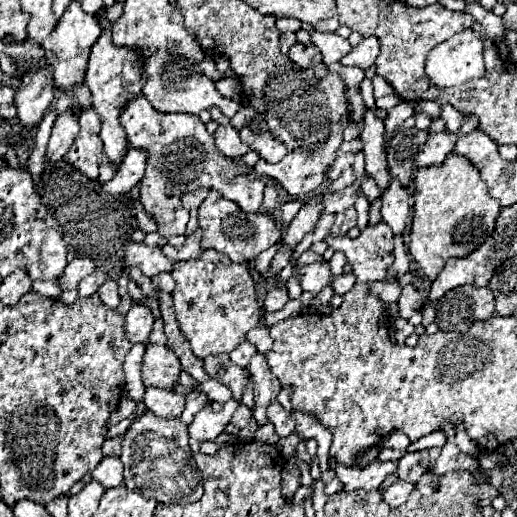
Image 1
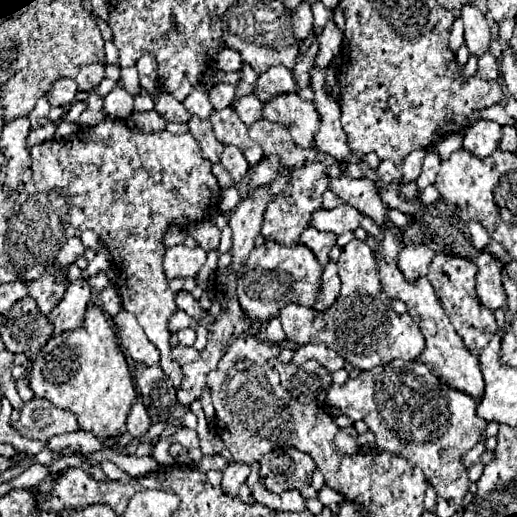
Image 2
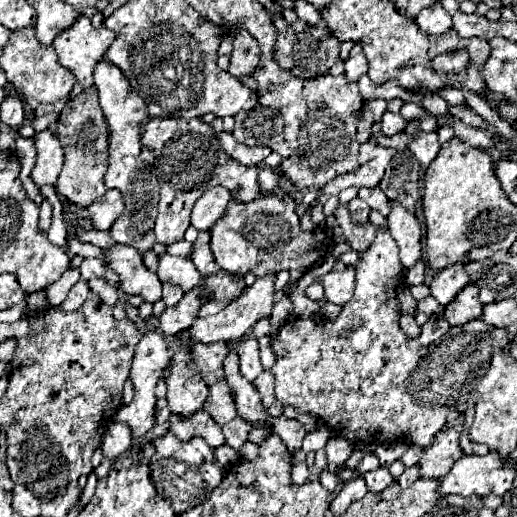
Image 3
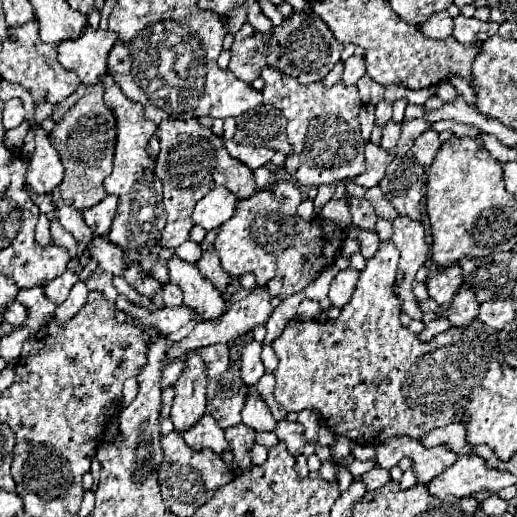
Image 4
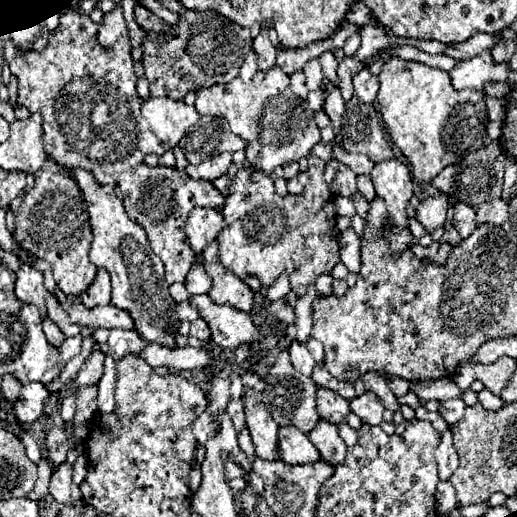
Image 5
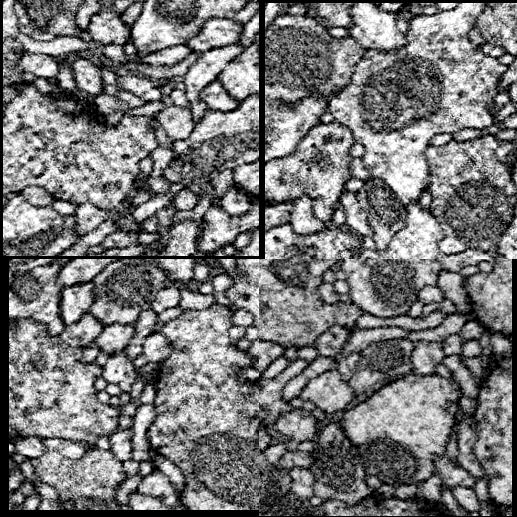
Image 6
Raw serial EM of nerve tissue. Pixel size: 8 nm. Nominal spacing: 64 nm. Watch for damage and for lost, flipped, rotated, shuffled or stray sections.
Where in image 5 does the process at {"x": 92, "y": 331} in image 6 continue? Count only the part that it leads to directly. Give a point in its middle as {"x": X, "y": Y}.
{"x": 325, "y": 437}

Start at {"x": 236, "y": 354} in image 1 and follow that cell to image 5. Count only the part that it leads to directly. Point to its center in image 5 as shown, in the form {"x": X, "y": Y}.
{"x": 302, "y": 360}

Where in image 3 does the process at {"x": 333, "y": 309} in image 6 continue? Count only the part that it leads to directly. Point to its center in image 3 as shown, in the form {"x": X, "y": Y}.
{"x": 263, "y": 237}

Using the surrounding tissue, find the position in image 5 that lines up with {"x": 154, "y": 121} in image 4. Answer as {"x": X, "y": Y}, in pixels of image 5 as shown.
{"x": 106, "y": 178}

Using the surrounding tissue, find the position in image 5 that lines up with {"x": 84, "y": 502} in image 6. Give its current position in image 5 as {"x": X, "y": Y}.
{"x": 505, "y": 448}

